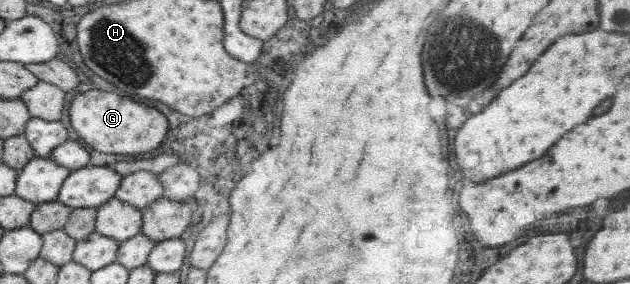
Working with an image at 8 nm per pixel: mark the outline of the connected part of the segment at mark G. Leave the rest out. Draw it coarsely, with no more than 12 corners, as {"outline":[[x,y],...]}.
{"outline":[[105,90],[73,98],[71,126],[109,154],[155,150],[167,118]]}

